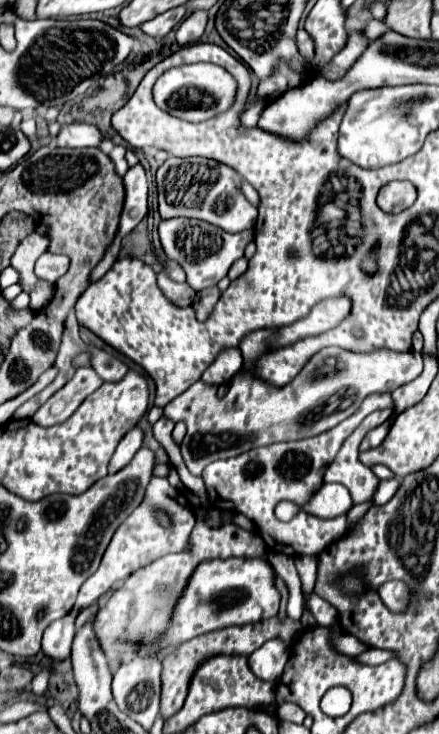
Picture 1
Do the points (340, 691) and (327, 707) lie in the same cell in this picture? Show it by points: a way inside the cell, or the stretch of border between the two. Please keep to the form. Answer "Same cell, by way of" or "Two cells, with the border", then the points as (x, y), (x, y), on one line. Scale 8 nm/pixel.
Same cell, by way of (338, 703)

